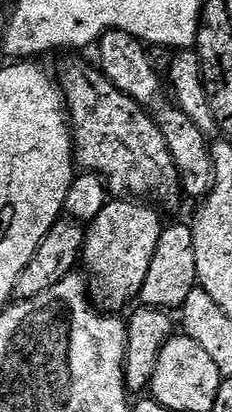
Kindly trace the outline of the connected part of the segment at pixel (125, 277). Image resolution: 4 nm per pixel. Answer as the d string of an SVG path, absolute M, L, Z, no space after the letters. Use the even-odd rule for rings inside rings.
M110 201L106 205L106 209L102 209L102 213L98 213L98 217L94 220L93 223L87 228L86 238L84 240L84 249L82 252L82 263L86 268L88 266L87 274L91 276L90 279L90 295L94 300L95 306L97 308L103 309L108 313L120 313L120 310L123 309L124 306L127 305L131 299L135 300L137 296L139 296L140 290L142 289L142 285L146 281L146 273L150 273L150 261L154 261L154 253L158 249L158 245L160 244L160 238L162 237L162 233L164 232L166 223L165 220L160 220L160 215L155 211L152 207L147 207L147 202L144 201Z

